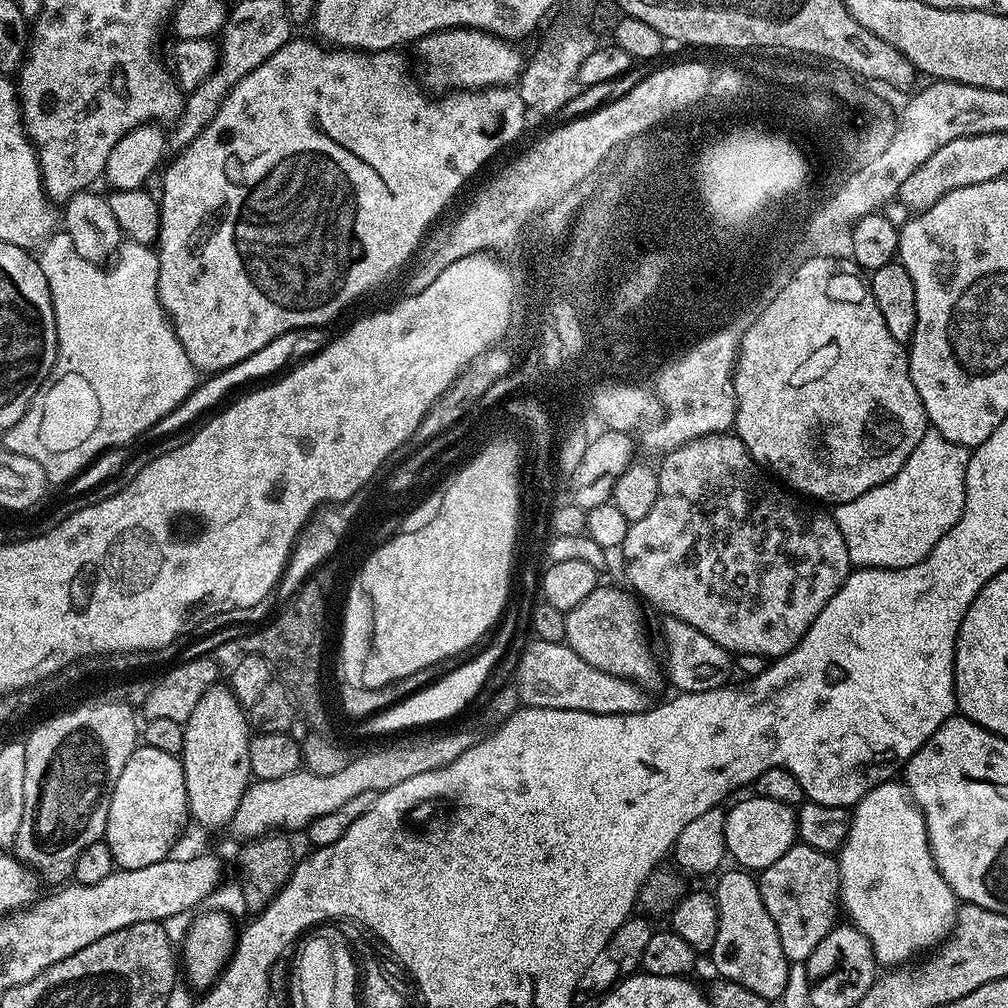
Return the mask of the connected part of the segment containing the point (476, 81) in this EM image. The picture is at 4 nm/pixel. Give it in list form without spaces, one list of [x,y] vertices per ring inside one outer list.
[[[443,28],[440,32],[431,32],[414,44],[416,68],[420,71],[419,83],[424,83],[423,87],[432,94],[451,94],[461,90],[474,92],[481,88],[511,85],[519,81],[526,63],[516,47],[515,43],[477,28]]]

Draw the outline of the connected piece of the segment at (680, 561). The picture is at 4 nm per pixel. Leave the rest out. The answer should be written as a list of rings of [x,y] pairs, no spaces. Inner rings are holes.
[[[731,431],[694,438],[694,442],[686,442],[686,446],[678,446],[678,450],[667,453],[661,460],[664,461],[658,464],[656,474],[658,498],[654,502],[654,507],[650,509],[650,514],[646,514],[646,518],[638,518],[629,523],[628,533],[622,545],[624,572],[632,583],[631,591],[641,601],[649,600],[654,607],[661,608],[664,616],[673,616],[694,626],[694,630],[702,630],[706,638],[714,638],[714,642],[718,642],[718,646],[722,646],[727,652],[741,656],[758,654],[765,658],[775,658],[794,650],[794,646],[804,637],[814,618],[818,618],[822,606],[826,606],[826,602],[830,602],[830,598],[838,594],[842,582],[846,582],[848,573],[854,568],[850,562],[850,554],[846,550],[846,542],[842,538],[842,530],[838,530],[835,519],[829,513],[827,516],[824,512],[815,512],[814,509],[799,504],[804,502],[797,499],[791,491],[781,487],[779,483],[769,479],[748,453],[740,437]]]

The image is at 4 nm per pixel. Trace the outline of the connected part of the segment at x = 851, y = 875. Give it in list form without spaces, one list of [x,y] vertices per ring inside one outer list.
[[[895,779],[874,786],[851,809],[847,826],[848,833],[838,849],[838,904],[852,927],[866,934],[877,961],[888,964],[884,966],[904,966],[947,940],[956,922],[958,901],[934,862],[924,815],[912,802],[907,787]]]

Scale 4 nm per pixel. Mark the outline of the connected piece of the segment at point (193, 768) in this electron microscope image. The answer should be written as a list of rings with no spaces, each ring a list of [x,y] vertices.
[[[217,682],[198,700],[194,706],[194,714],[184,721],[184,781],[188,795],[188,811],[193,821],[197,820],[204,828],[220,828],[231,825],[232,816],[246,794],[250,781],[253,779],[250,770],[250,720],[246,710],[237,702],[231,687]]]

